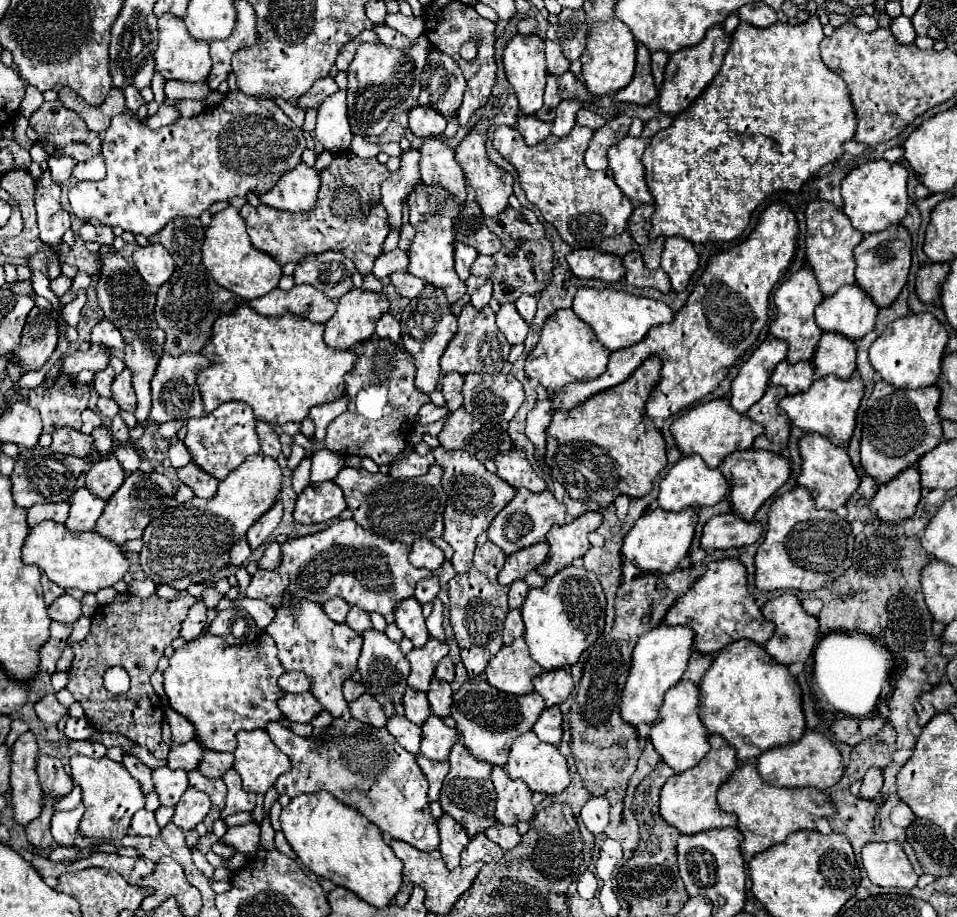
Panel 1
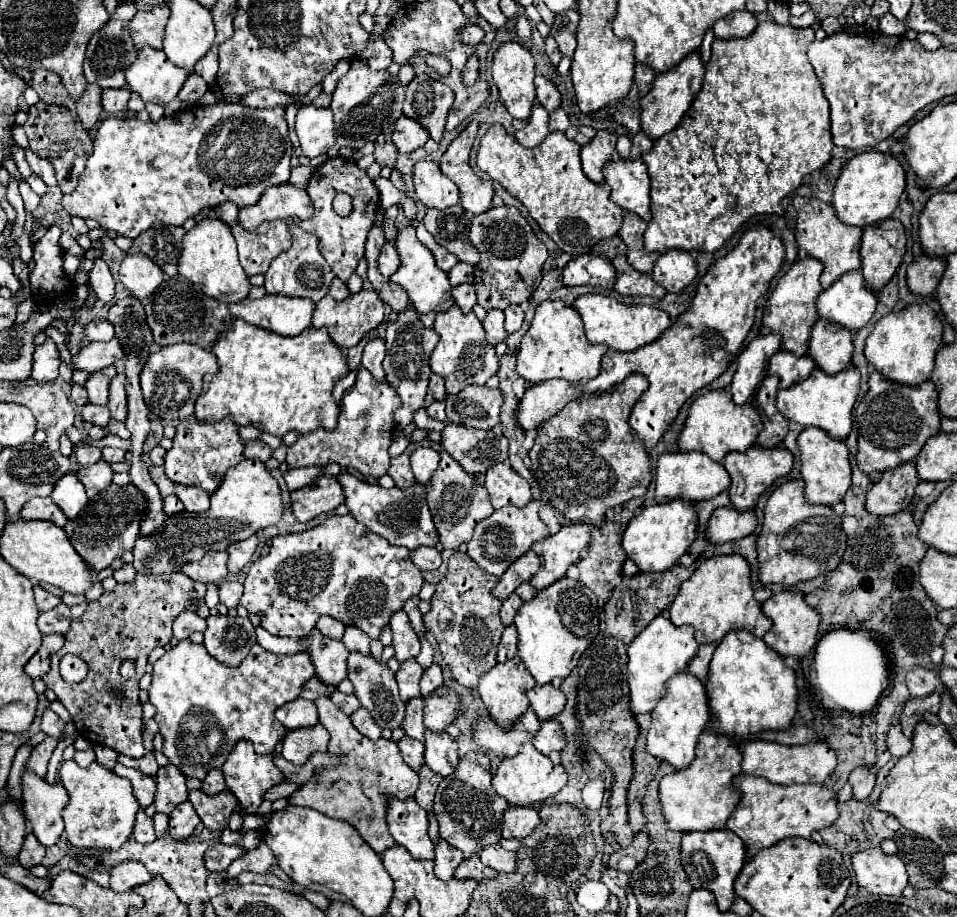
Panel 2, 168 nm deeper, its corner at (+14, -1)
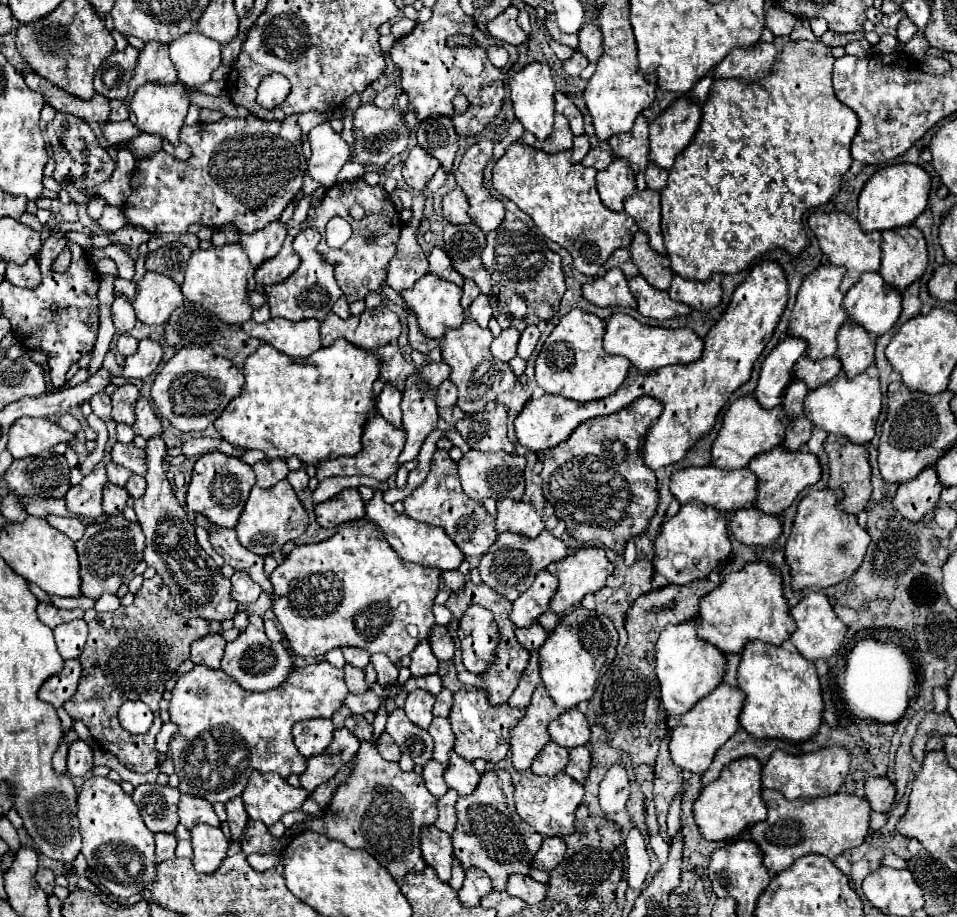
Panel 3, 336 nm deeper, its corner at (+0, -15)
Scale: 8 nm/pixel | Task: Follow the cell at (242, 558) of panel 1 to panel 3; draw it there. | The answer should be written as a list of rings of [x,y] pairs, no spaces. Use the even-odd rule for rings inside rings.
[[[160,436],[150,438],[146,446],[148,454],[148,474],[146,474],[146,494],[134,502],[134,510],[138,514],[140,526],[146,536],[144,562],[154,566],[154,570],[162,576],[174,598],[176,614],[184,618],[202,618],[202,620],[226,620],[234,618],[238,612],[238,604],[230,596],[230,580],[222,576],[220,566],[198,546],[194,524],[188,520],[186,510],[178,504],[170,482],[166,480],[162,460],[166,456],[166,444]]]

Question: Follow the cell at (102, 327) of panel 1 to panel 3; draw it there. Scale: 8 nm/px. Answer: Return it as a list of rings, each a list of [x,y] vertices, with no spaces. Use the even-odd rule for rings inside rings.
[[[130,334],[120,336],[116,346],[118,346],[118,350],[120,350],[124,356],[130,356],[130,354],[134,354],[134,352],[138,350],[138,342],[136,342],[136,338],[132,338]]]

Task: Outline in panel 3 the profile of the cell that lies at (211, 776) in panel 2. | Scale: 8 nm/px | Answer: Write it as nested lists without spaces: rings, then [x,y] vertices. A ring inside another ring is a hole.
[[[242,798],[230,800],[226,804],[226,812],[228,812],[228,824],[230,824],[230,834],[232,834],[232,842],[242,844],[244,840],[244,830],[248,824],[248,812],[244,810]]]

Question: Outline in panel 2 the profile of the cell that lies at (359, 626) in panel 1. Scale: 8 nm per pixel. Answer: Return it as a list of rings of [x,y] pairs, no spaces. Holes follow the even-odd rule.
[[[346,626],[346,632],[344,632],[342,642],[344,642],[344,646],[346,646],[350,652],[354,652],[354,650],[358,650],[358,652],[362,652],[362,654],[368,654],[368,652],[370,652],[370,648],[368,648],[368,644],[370,644],[368,634],[362,632],[362,630],[358,630],[356,626]]]

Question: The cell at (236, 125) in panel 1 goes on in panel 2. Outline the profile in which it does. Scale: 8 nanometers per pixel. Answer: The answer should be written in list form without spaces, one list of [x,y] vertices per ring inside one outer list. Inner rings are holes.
[[[244,104],[194,106],[182,114],[166,116],[160,122],[106,118],[94,134],[86,170],[78,178],[76,190],[62,196],[62,206],[70,216],[92,218],[120,236],[136,238],[148,230],[154,220],[182,226],[186,218],[196,216],[204,206],[218,206],[228,200],[236,202],[240,208],[256,204],[268,186],[288,182],[290,158],[292,144],[282,106],[266,110]]]

